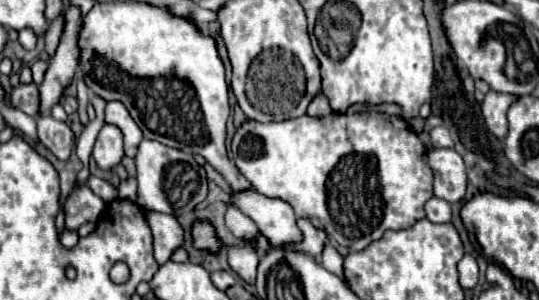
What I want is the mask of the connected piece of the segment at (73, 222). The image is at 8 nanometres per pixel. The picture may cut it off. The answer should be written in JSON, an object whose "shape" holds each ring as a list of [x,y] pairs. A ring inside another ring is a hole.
{"shape":[[[75,185],[63,205],[63,211],[65,227],[69,231],[77,231],[83,223],[97,221],[105,211],[105,203],[87,185]]]}

